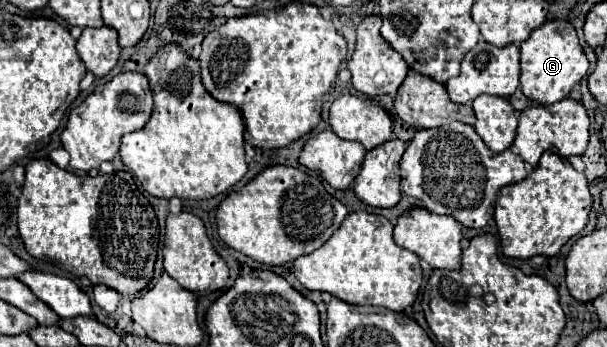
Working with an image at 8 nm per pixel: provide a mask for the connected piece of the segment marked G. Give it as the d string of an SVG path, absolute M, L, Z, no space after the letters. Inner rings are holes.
M553 20L533 30L531 38L521 46L521 88L523 94L541 104L549 106L569 96L571 88L587 74L589 60L579 44L575 28L565 20Z

